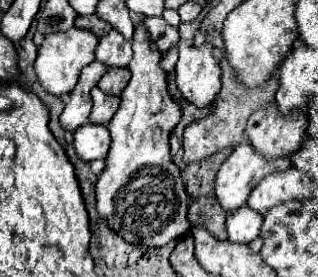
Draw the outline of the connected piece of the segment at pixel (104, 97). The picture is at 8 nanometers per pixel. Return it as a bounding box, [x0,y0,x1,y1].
[88,86,120,124]

